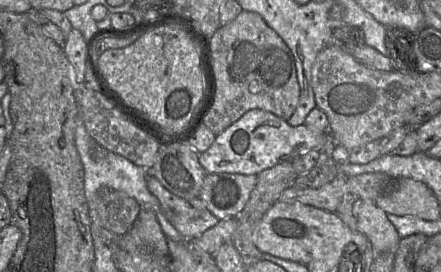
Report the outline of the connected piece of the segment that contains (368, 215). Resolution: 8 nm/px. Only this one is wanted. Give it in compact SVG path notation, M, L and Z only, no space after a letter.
M358 199L354 203L358 230L371 242L377 254L395 254L401 240L396 228L381 208L375 203Z

